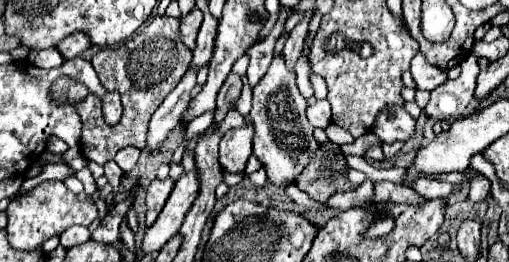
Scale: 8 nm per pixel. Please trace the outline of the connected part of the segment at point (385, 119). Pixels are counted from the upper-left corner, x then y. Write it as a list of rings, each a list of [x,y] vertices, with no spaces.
[[[392,105],[384,107],[372,125],[372,133],[376,133],[384,143],[406,141],[414,133],[414,119],[406,113],[404,107]]]

